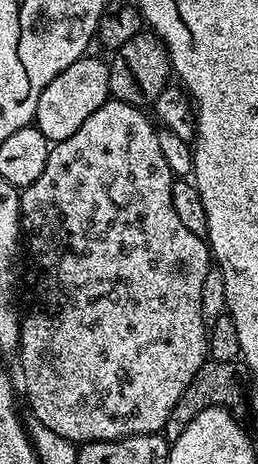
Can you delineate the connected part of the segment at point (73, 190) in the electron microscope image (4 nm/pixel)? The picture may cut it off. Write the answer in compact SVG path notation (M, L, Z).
M110 99L70 139L57 141L49 148L46 167L34 183L19 190L20 194L20 231L26 242L26 253L32 256L34 264L40 268L40 282L36 285L36 302L23 314L20 323L20 343L18 358L20 369L24 372L24 393L28 396L31 416L41 421L50 431L62 435L62 439L73 443L86 441L117 441L130 435L160 433L170 411L181 399L186 387L209 356L209 326L202 313L202 283L210 268L210 250L203 237L194 235L178 219L172 202L172 182L170 167L158 147L157 126L143 108Z

